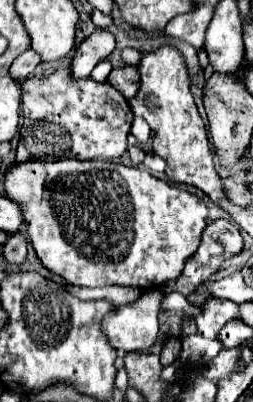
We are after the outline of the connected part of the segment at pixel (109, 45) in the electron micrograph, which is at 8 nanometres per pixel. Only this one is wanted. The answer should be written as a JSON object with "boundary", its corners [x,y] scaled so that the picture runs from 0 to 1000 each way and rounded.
{"boundary":[[[375,75],[304,114],[296,144],[281,154],[281,184],[296,194],[344,194],[360,174],[447,129],[447,119],[455,90],[431,75]]]}

